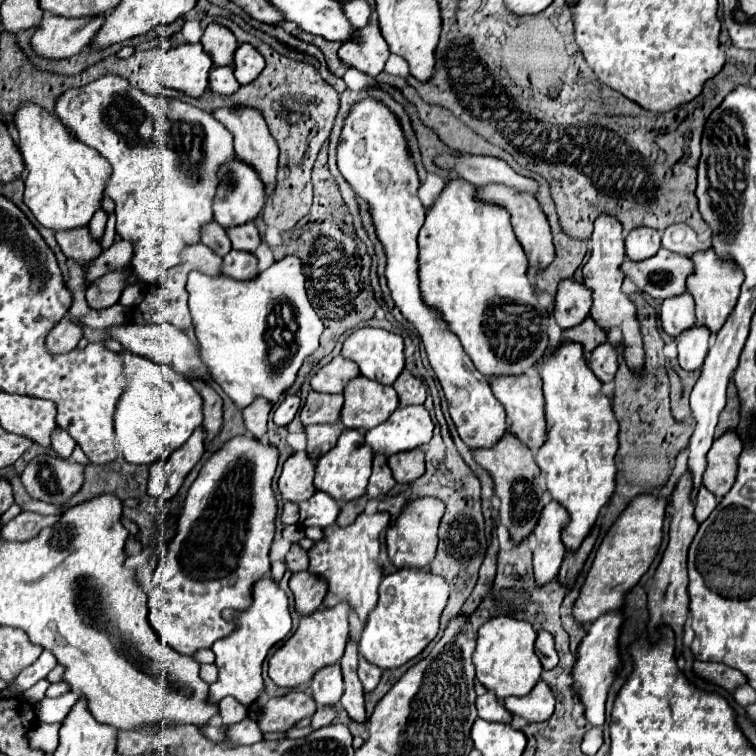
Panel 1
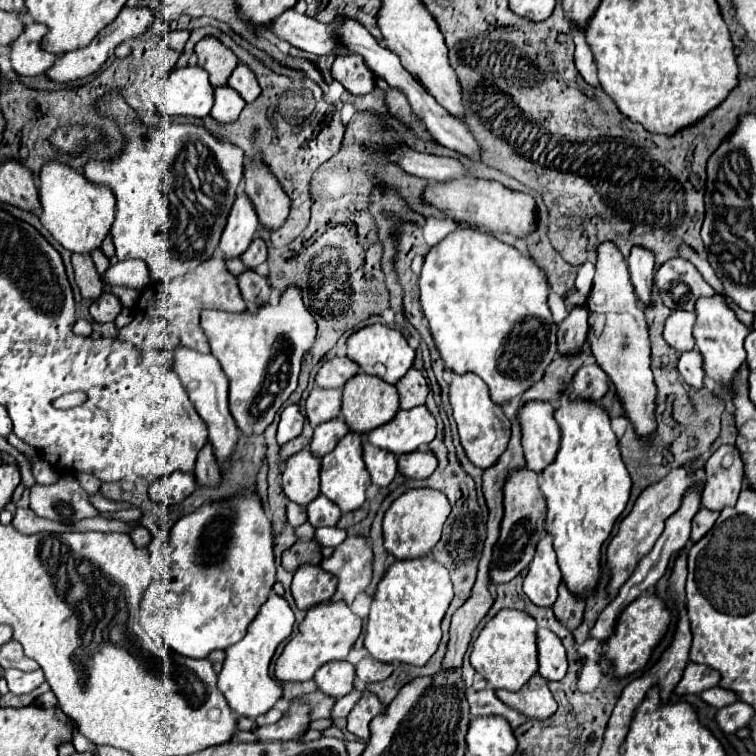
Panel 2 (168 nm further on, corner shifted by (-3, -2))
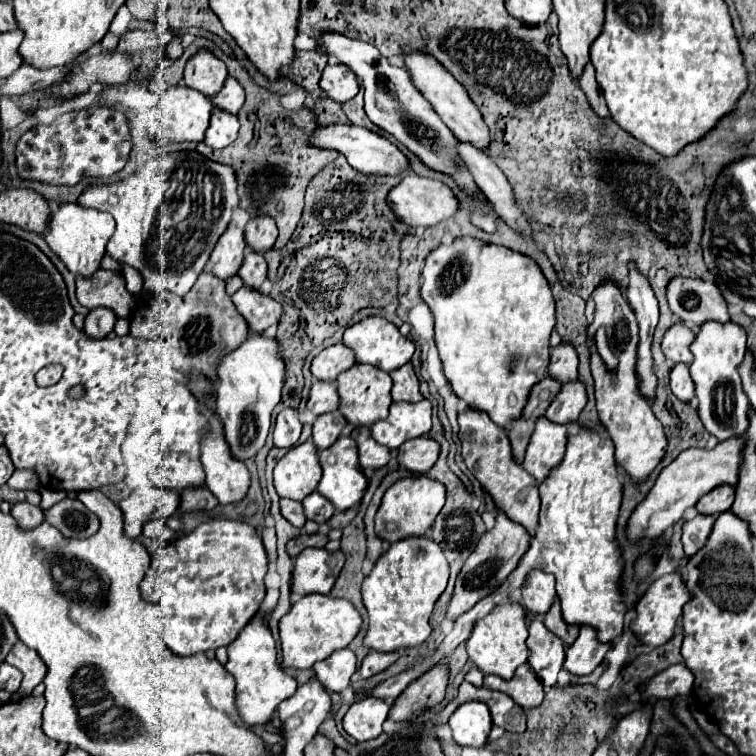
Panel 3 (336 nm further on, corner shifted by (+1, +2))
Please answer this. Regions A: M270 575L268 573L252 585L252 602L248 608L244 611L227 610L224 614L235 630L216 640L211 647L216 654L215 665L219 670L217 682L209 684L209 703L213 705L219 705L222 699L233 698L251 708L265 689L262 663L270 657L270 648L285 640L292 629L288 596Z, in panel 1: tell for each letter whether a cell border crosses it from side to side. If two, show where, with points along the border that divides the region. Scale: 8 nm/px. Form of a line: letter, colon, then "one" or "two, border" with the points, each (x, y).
A: one

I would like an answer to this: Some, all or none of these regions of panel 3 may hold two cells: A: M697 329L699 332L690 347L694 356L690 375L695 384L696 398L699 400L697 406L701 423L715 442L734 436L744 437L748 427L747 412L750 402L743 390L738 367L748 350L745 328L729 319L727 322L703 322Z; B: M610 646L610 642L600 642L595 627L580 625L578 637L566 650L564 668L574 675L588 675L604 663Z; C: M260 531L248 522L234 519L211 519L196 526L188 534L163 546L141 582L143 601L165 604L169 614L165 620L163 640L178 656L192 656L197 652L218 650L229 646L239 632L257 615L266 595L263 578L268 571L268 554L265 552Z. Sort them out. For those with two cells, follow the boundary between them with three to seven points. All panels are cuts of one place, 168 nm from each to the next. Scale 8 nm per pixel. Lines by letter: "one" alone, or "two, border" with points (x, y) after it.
A: one
B: one
C: one

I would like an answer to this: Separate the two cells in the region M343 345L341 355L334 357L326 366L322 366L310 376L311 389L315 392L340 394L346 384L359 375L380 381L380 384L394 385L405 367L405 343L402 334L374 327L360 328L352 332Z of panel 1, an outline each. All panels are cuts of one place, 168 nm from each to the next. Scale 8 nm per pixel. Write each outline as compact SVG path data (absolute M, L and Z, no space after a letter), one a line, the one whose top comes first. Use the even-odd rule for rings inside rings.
M374 327L360 328L352 332L343 345L341 356L356 363L360 375L369 380L380 381L380 384L394 385L405 367L405 343L402 334Z
M339 355L310 376L311 389L326 394L340 394L350 380L360 375L356 363Z

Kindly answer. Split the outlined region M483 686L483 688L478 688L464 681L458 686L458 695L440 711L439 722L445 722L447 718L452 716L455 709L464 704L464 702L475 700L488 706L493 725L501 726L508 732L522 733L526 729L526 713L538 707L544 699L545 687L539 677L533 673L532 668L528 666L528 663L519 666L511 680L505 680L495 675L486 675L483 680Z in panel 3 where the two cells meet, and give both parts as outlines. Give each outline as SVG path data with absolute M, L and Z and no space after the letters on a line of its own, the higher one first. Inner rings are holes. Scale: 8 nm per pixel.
M528 663L519 666L511 680L505 680L495 675L486 675L483 686L507 694L526 713L538 707L544 699L545 687Z
M467 681L458 686L458 690L458 695L440 711L439 722L445 722L464 702L475 700L488 706L493 725L513 733L522 733L526 729L526 712L507 694L484 687L478 688Z

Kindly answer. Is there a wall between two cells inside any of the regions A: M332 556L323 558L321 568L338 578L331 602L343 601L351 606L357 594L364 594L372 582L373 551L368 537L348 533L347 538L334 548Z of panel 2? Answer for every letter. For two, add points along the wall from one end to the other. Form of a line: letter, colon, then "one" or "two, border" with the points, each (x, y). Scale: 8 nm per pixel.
A: one

